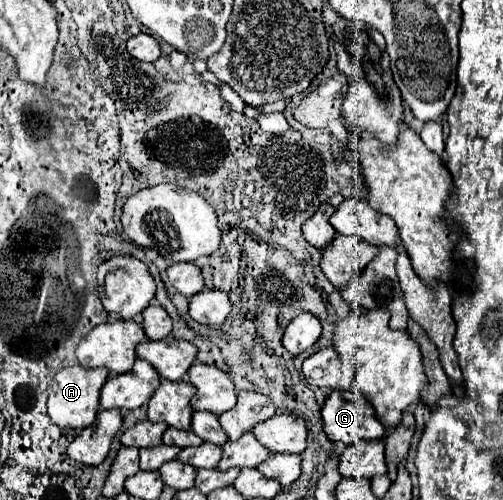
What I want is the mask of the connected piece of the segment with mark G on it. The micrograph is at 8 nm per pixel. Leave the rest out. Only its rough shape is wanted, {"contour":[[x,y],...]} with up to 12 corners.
{"contour":[[334,390],[322,408],[328,440],[382,440],[384,424],[358,392]]}

